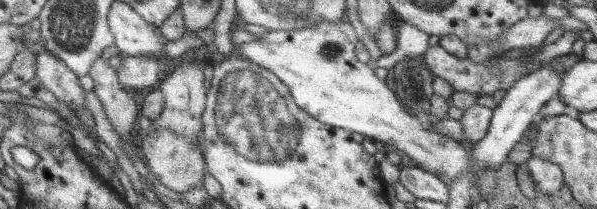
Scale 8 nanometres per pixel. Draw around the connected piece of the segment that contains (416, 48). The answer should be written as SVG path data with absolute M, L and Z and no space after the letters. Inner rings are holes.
M401 22L395 27L396 50L378 62L371 62L371 66L390 69L397 62L405 61L409 57L424 56L429 48L429 37L426 32L419 30L415 25Z

